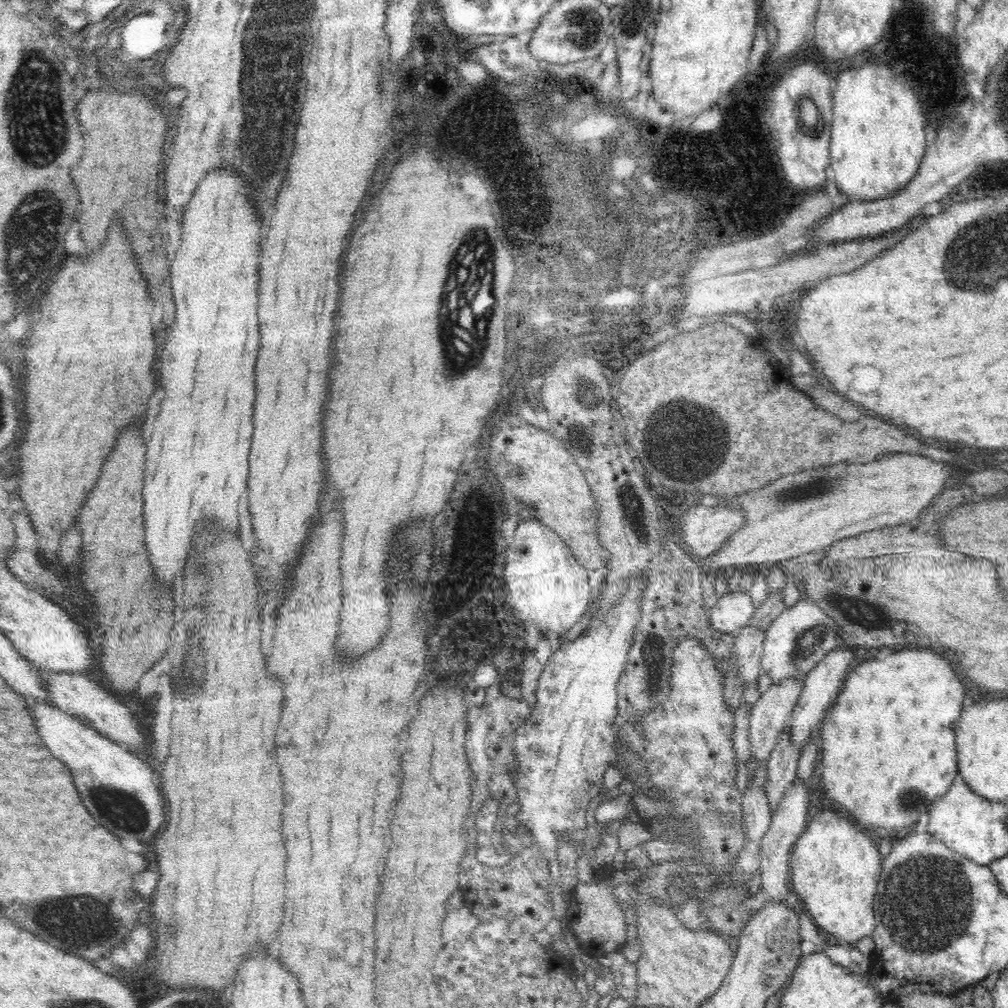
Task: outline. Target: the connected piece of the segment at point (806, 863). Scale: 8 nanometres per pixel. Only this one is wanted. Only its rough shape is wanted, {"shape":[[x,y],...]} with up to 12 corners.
{"shape":[[832,806],[791,850],[816,927],[871,936],[881,837]]}

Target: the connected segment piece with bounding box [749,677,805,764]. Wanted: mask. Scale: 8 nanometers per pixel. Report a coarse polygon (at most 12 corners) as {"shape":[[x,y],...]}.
{"shape":[[805,677],[772,685],[750,712],[751,758],[767,764]]}

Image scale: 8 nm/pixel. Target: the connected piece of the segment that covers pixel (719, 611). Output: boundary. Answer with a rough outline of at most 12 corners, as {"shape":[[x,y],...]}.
{"shape":[[727,592],[710,610],[711,628],[730,634],[756,610],[750,594]]}

